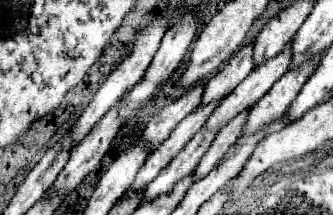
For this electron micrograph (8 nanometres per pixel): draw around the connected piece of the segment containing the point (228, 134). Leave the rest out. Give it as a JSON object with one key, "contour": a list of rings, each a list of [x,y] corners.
{"contour":[[[241,112],[241,116],[235,116],[225,128],[221,128],[221,132],[211,142],[209,150],[205,152],[205,156],[197,164],[197,168],[193,172],[193,182],[201,180],[203,176],[207,176],[217,166],[217,162],[221,160],[221,156],[229,150],[229,146],[233,146],[237,142],[239,132],[241,132],[241,124],[245,124],[245,112]]]}

